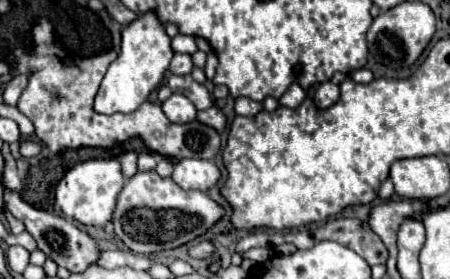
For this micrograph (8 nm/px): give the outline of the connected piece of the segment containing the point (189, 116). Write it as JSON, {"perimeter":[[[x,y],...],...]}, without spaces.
{"perimeter":[[[173,93],[167,101],[163,101],[163,113],[169,117],[169,121],[173,123],[189,123],[197,117],[197,109],[195,105],[179,93]]]}

